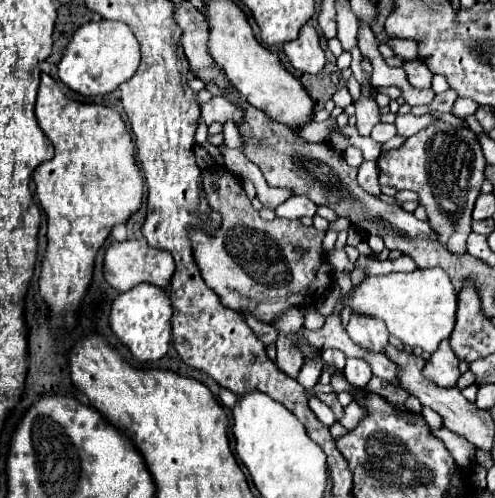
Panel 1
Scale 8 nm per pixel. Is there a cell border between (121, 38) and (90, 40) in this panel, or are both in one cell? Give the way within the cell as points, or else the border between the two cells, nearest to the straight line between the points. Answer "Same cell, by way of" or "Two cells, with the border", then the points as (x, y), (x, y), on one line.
Same cell, by way of (106, 42)

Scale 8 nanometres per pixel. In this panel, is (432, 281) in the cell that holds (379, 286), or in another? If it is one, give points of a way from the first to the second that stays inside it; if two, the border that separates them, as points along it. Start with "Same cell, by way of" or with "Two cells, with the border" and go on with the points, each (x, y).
Same cell, by way of (406, 287)

